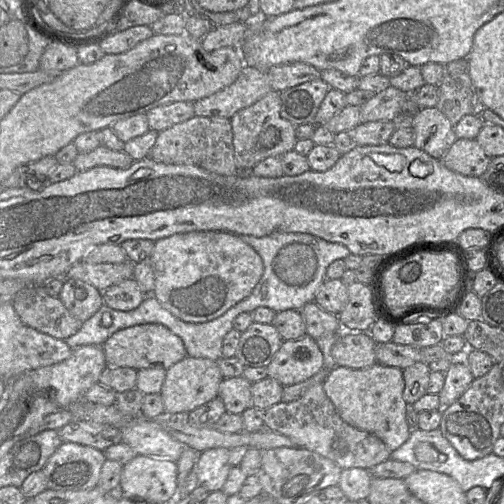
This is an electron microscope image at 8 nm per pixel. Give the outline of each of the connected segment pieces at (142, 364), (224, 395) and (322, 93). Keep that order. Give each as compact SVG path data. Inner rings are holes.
M140 324L119 330L101 346L107 366L128 367L136 370L146 368L169 369L187 357L182 339L161 324Z
M243 376L222 380L218 397L223 401L227 412L242 414L252 406L251 386L252 383Z
M320 78L281 91L281 116L295 126L314 123L329 90L329 85Z

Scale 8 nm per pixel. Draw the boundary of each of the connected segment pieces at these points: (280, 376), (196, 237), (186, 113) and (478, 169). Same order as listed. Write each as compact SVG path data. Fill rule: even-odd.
M309 335L284 341L269 365L268 376L283 386L307 380L324 368L317 341Z
M227 231L179 233L154 242L149 256L154 271L152 295L178 318L193 323L211 321L248 297L261 279L264 265L260 255L243 239Z
M177 101L152 108L145 113L149 128L161 132L195 116L193 102Z
M457 139L440 159L449 170L464 176L481 177L491 161L476 139Z

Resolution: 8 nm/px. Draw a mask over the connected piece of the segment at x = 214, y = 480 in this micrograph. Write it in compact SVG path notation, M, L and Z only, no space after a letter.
M224 447L211 448L197 456L195 467L199 485L209 492L221 490L227 480L232 467L229 450Z

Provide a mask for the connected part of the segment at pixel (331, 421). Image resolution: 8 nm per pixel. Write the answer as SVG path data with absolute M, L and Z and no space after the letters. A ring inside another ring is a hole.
M324 383L310 387L298 400L279 402L265 410L265 428L289 437L296 446L326 457L341 469L364 468L388 460L391 451L377 436L346 423L324 391Z

